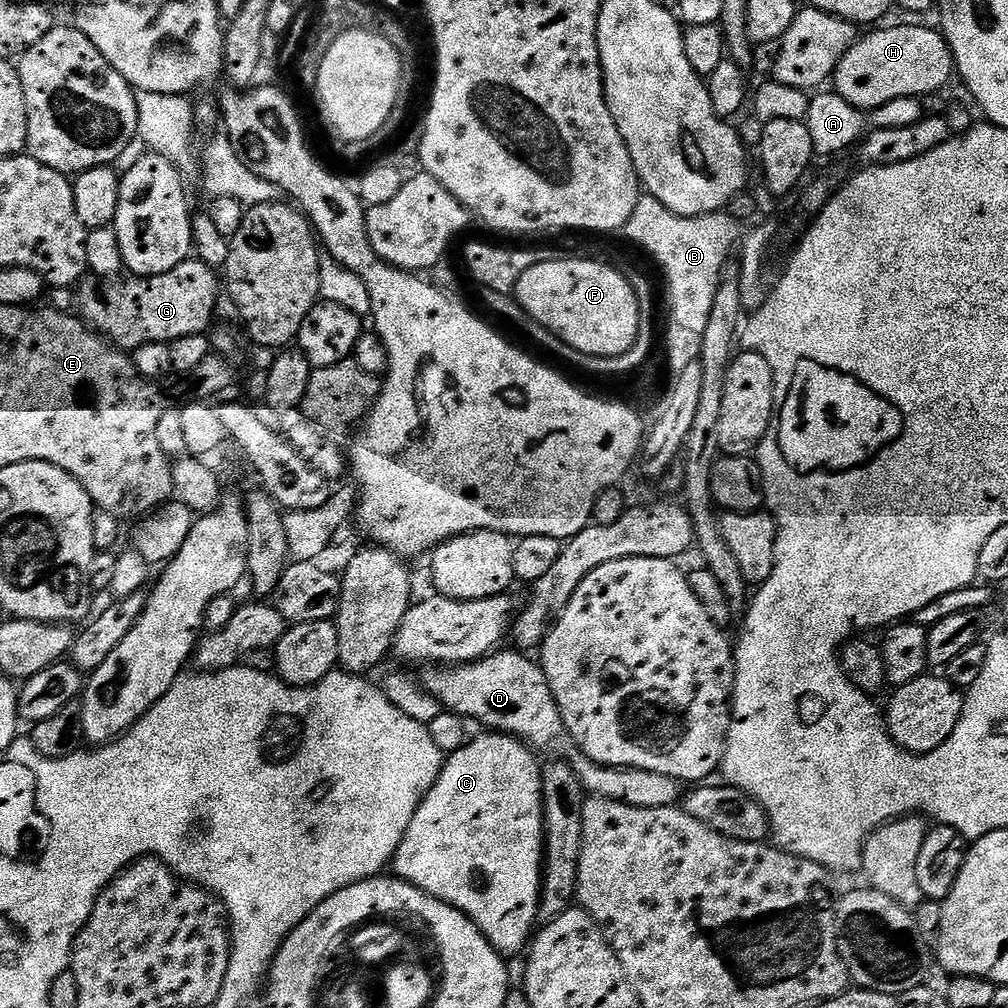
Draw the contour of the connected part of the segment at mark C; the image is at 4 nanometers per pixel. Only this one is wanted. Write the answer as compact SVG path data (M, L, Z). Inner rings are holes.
M491 730L483 733L485 736L474 735L456 752L451 753L445 759L444 765L440 767L436 781L429 792L419 797L414 818L410 818L410 826L393 856L393 873L405 880L406 883L420 888L434 899L440 900L443 904L449 904L463 912L469 920L473 920L480 932L492 943L492 949L499 952L505 958L511 958L525 951L530 937L533 935L534 927L532 922L538 918L538 907L540 902L540 882L542 879L542 859L544 857L544 815L542 814L542 796L540 790L540 769L541 761L536 761L533 749L529 748L523 740L517 740L514 736L505 736L502 732Z

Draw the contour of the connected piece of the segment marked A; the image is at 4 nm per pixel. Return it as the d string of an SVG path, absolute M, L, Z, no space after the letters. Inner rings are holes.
M835 90L823 92L816 94L821 94L821 96L813 95L809 99L808 115L806 117L806 123L810 130L812 151L817 157L836 156L839 152L846 151L856 139L859 141L869 129L885 128L886 130L898 130L906 126L914 126L919 120L924 119L926 115L926 109L920 105L923 103L914 96L894 98L894 102L886 102L882 106L867 112L851 105Z

